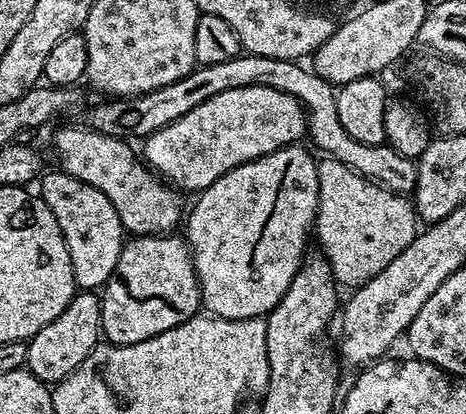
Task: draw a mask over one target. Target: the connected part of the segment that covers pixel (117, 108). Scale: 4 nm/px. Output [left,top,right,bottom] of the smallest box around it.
[85,52,417,194]

